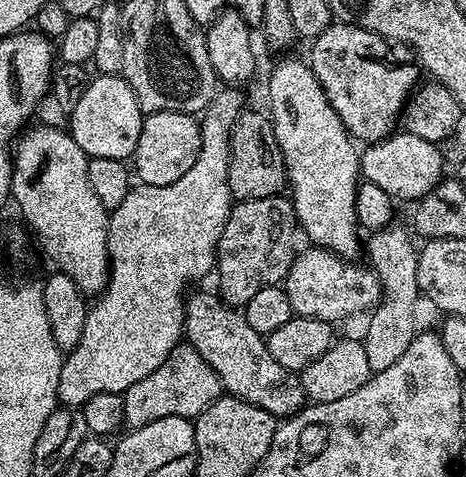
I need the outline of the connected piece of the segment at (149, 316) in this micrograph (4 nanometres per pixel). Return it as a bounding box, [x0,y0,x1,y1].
[59,88,245,408]

